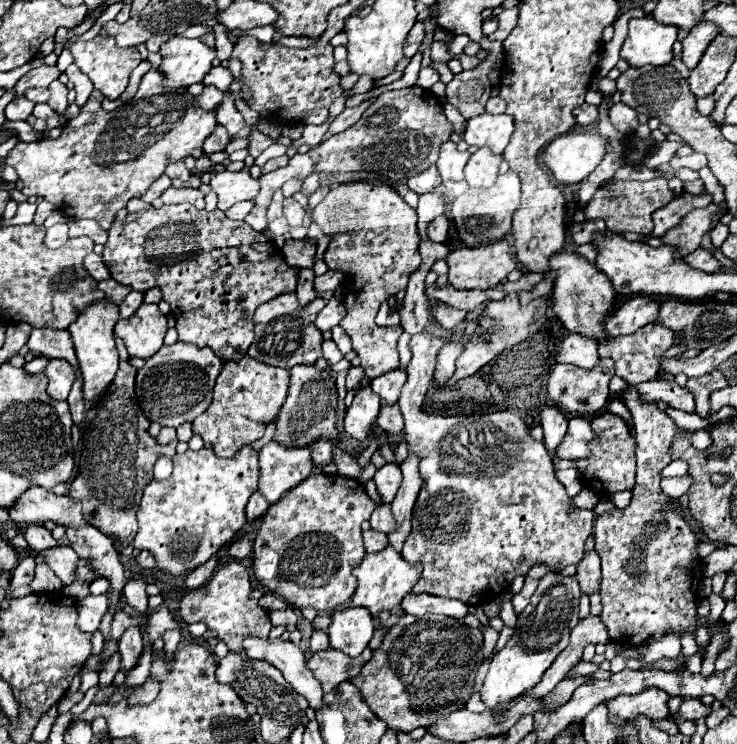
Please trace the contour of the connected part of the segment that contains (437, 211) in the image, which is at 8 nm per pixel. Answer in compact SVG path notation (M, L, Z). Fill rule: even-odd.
M429 192L419 196L419 206L417 206L417 214L419 214L419 234L423 240L427 240L427 224L431 220L435 220L437 216L441 216L445 212L445 196L441 192Z

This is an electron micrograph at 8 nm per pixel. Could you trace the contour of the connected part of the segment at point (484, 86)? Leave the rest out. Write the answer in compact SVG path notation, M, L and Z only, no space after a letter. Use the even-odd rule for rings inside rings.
M485 36L479 44L489 50L489 58L483 60L477 68L457 74L447 84L447 102L453 104L467 120L485 112L485 102L491 94L491 82L487 76L493 70L495 56L503 54L503 46L499 42L489 42Z

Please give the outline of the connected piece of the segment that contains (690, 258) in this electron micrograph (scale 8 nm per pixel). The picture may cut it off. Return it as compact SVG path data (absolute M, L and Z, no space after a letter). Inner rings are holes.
M697 248L695 252L687 254L683 260L685 260L687 264L691 264L691 268L697 268L697 270L701 270L701 272L713 274L713 272L719 272L719 270L721 270L719 260L713 258L713 254L707 252L707 250L703 250L703 248Z

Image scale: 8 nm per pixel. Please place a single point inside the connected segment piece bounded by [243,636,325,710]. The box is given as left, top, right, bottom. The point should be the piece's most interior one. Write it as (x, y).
(283, 654)

